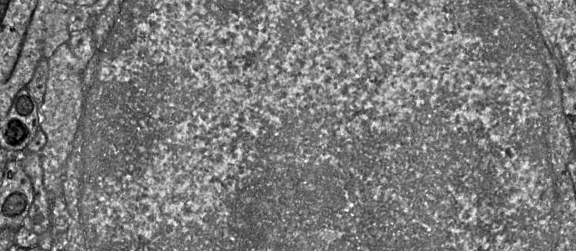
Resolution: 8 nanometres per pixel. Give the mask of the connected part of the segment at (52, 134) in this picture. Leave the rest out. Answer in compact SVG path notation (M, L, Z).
M68 43L60 45L48 61L48 76L46 89L42 102L39 105L39 130L46 135L46 144L40 151L43 168L44 186L51 197L63 197L63 178L67 166L67 160L73 150L74 140L79 124L85 112L85 97L83 90L84 66L77 60Z

